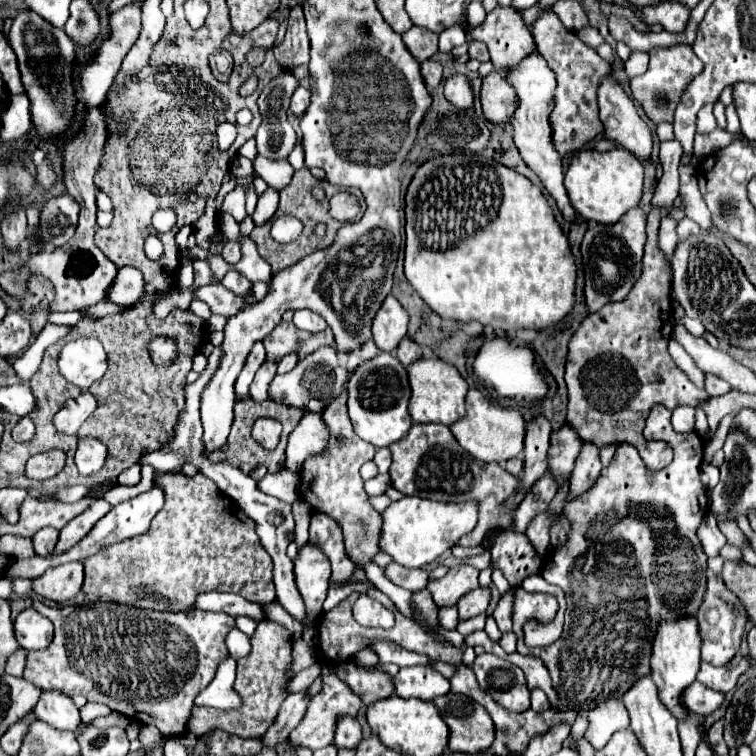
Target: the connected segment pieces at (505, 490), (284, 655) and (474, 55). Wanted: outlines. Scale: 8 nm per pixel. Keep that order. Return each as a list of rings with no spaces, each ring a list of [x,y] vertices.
[[[413,424],[409,436],[389,446],[393,454],[393,464],[389,468],[391,484],[403,492],[405,496],[421,496],[429,500],[447,500],[447,502],[463,502],[469,498],[479,500],[479,522],[475,532],[463,536],[459,540],[461,546],[477,546],[481,544],[485,532],[489,528],[501,526],[509,528],[513,516],[501,510],[501,502],[513,494],[517,488],[517,478],[511,476],[501,464],[485,464],[481,460],[471,458],[453,438],[449,426],[445,424]]]
[[[265,620],[257,626],[255,634],[251,636],[251,652],[249,656],[237,660],[237,680],[235,690],[243,698],[243,706],[237,710],[217,710],[217,708],[193,708],[189,720],[189,732],[203,736],[211,728],[221,728],[237,736],[263,736],[269,730],[269,724],[277,718],[277,708],[285,700],[285,686],[289,678],[285,676],[291,664],[291,634],[277,622]]]
[[[472,41],[469,43],[468,53],[471,59],[476,59],[479,62],[487,62],[490,60],[490,54],[483,42]]]

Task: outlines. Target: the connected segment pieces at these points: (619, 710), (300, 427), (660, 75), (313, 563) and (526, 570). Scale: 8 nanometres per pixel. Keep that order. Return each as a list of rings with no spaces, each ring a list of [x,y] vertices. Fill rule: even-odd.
[[[607,700],[589,712],[587,742],[597,750],[603,748],[613,732],[630,725],[629,714],[619,700]]]
[[[305,414],[297,424],[297,428],[289,434],[287,468],[291,472],[299,472],[307,456],[325,450],[327,440],[329,440],[329,432],[321,420],[321,414]]]
[[[675,44],[675,46],[669,46],[669,48],[651,48],[649,58],[651,58],[649,70],[643,76],[631,80],[633,98],[643,106],[645,114],[653,122],[663,122],[663,120],[673,122],[673,112],[675,112],[675,106],[679,102],[681,92],[693,80],[693,76],[697,76],[701,72],[703,64],[697,60],[697,56],[693,56],[693,50],[691,50],[689,44]],[[653,94],[665,96],[665,104],[663,106],[653,104]]]
[[[305,544],[295,560],[295,582],[311,618],[317,618],[323,612],[321,606],[327,596],[329,578],[331,566],[327,556],[319,548]]]
[[[511,530],[499,532],[495,544],[491,546],[491,564],[480,571],[478,580],[481,587],[491,583],[493,570],[501,570],[513,588],[521,586],[523,578],[541,572],[543,558],[533,550],[525,534],[515,534]]]

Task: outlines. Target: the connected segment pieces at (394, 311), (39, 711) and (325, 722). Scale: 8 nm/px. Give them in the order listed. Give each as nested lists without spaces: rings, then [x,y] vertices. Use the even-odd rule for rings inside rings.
[[[389,294],[385,298],[385,304],[381,304],[381,308],[377,310],[377,316],[373,318],[371,326],[377,348],[383,352],[393,352],[401,338],[407,334],[407,322],[407,310],[399,304],[399,300],[393,294]]]
[[[49,690],[43,692],[39,696],[37,706],[33,708],[33,714],[37,720],[45,720],[49,726],[57,728],[57,730],[77,730],[79,720],[79,710],[73,704],[73,700],[69,696],[65,696],[65,692],[57,692],[57,690]]]
[[[325,666],[323,668],[323,688],[319,694],[315,694],[309,702],[309,708],[307,708],[307,714],[305,718],[301,720],[301,724],[289,734],[289,740],[293,746],[301,744],[301,746],[307,746],[311,750],[319,750],[323,746],[329,746],[333,744],[333,732],[337,728],[337,720],[339,716],[357,716],[357,712],[361,710],[363,706],[363,700],[359,694],[355,694],[345,682],[341,682],[337,678],[335,672],[329,672],[329,668]]]

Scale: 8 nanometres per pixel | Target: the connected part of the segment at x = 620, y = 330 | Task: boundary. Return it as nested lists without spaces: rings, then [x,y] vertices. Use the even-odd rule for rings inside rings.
[[[651,210],[647,218],[647,244],[645,244],[645,256],[643,256],[643,274],[633,286],[631,294],[623,302],[611,302],[605,304],[605,308],[589,314],[581,328],[573,334],[573,340],[569,340],[569,354],[567,354],[567,372],[565,382],[569,388],[569,412],[567,412],[567,424],[579,434],[583,442],[597,444],[597,448],[607,448],[617,442],[629,442],[635,448],[639,448],[641,458],[645,464],[653,470],[659,470],[667,466],[673,458],[673,450],[665,442],[645,442],[643,440],[643,428],[645,420],[649,416],[649,410],[653,404],[663,404],[665,408],[673,410],[681,404],[697,406],[699,400],[707,398],[707,392],[691,384],[691,380],[675,366],[667,352],[667,342],[675,326],[673,318],[673,306],[671,306],[671,288],[669,288],[669,266],[665,264],[665,258],[661,256],[661,250],[657,246],[657,230],[659,222],[665,216],[665,210]]]

